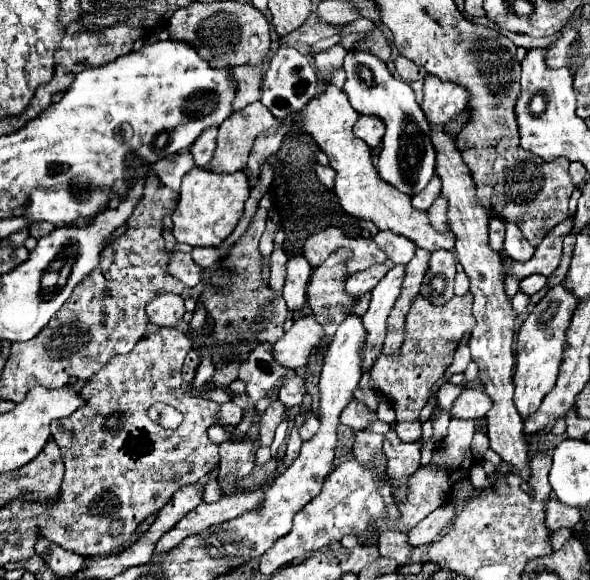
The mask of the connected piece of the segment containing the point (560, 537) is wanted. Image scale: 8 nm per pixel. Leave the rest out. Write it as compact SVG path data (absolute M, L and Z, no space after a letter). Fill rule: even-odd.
M570 529L552 531L552 533L550 533L550 545L552 545L552 549L554 549L554 551L560 549L568 537L572 537L572 531L570 531Z

